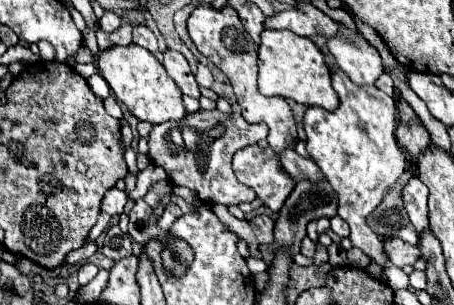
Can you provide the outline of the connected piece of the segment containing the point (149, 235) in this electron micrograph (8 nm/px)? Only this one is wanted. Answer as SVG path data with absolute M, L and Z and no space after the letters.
M139 199L131 213L129 213L129 235L137 241L137 243L147 243L151 239L165 239L167 229L173 225L173 221L181 215L181 209L175 203L169 203L163 217L159 221L155 221L153 209Z

